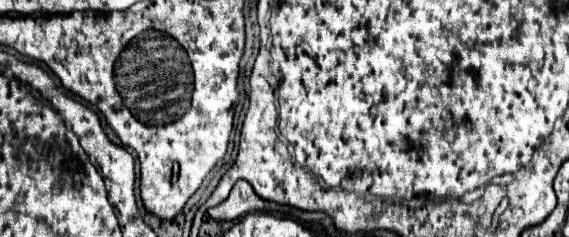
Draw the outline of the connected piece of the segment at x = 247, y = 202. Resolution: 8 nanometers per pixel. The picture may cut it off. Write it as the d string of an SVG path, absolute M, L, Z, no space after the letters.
M239 180L239 182L233 186L229 198L223 200L219 206L209 208L207 214L209 214L211 218L215 218L215 220L235 220L235 218L245 216L245 214L249 214L249 212L267 210L267 206L269 206L269 204L267 204L265 200L261 200L261 198L253 192L253 188L251 188L249 182Z

